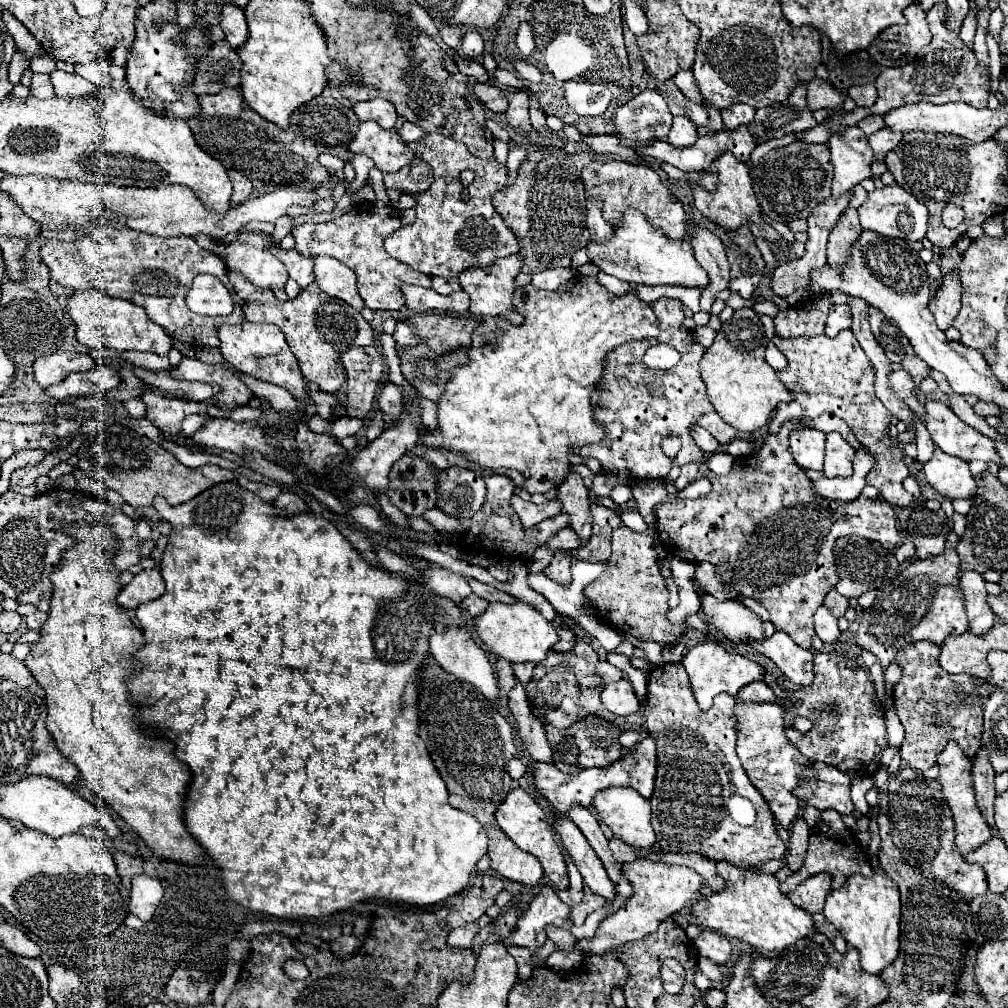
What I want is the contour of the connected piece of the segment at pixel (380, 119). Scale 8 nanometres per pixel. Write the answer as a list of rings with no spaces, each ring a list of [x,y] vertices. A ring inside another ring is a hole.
[[[384,99],[362,101],[362,103],[356,103],[352,109],[354,109],[354,113],[358,115],[360,121],[374,119],[384,129],[392,129],[396,125],[396,119],[398,119],[396,109],[388,101],[384,101]]]

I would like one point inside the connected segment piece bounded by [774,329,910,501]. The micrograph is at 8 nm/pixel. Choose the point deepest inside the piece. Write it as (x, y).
(834, 376)

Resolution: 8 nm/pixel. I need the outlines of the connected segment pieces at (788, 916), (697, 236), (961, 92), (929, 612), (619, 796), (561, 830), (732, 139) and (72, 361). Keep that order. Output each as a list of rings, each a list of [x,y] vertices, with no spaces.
[[[720,861],[716,867],[726,879],[726,887],[706,899],[700,899],[692,907],[698,925],[714,929],[726,937],[746,941],[764,957],[780,955],[784,947],[814,931],[812,917],[804,909],[794,905],[784,893],[780,893],[780,881],[774,875],[740,869],[728,865],[726,861]]]
[[[708,229],[694,231],[692,247],[694,247],[696,261],[706,269],[710,277],[710,283],[702,289],[702,295],[700,295],[700,307],[704,311],[710,311],[712,303],[716,301],[716,293],[728,289],[730,285],[730,263],[726,259],[724,243]]]
[[[936,3],[928,11],[928,25],[932,33],[932,41],[928,49],[922,49],[918,57],[904,65],[904,67],[890,67],[884,69],[876,79],[878,101],[870,107],[872,115],[884,115],[890,109],[908,105],[908,103],[948,103],[948,101],[962,101],[976,109],[986,107],[988,103],[988,67],[976,61],[976,53],[968,47],[960,35],[946,25],[948,5]]]
[[[948,543],[944,553],[928,559],[914,559],[910,561],[910,567],[902,567],[900,573],[906,579],[906,587],[886,591],[886,595],[878,595],[876,591],[876,601],[868,611],[864,611],[856,635],[856,643],[862,649],[872,651],[880,663],[892,663],[896,651],[908,641],[928,639],[942,645],[946,635],[960,635],[968,629],[964,595],[960,591],[960,559],[956,547]]]
[[[630,787],[604,789],[592,803],[614,837],[632,847],[652,847],[656,833],[650,825],[650,805]]]
[[[570,819],[556,821],[556,831],[562,837],[562,843],[570,857],[574,859],[578,871],[584,877],[584,883],[590,887],[592,893],[604,897],[606,901],[614,901],[614,883],[606,875],[606,869],[602,861],[596,857],[594,849],[588,845],[586,837],[576,829],[576,825]]]
[[[740,125],[738,129],[722,129],[722,131],[716,131],[716,133],[708,133],[704,137],[698,137],[698,141],[690,147],[684,147],[684,149],[678,149],[666,141],[654,141],[652,145],[648,147],[642,147],[638,153],[640,155],[646,155],[646,157],[652,157],[652,159],[658,159],[658,161],[664,161],[664,163],[670,163],[674,167],[678,167],[680,171],[684,173],[690,173],[690,171],[704,171],[708,169],[708,165],[724,151],[730,151],[734,153],[736,159],[740,161],[748,161],[750,159],[750,153],[754,151],[754,147],[758,147],[758,139],[750,133],[750,127],[748,125]]]
[[[54,351],[34,361],[34,377],[40,383],[40,387],[48,387],[60,383],[72,371],[88,371],[94,365],[94,359],[86,353]]]

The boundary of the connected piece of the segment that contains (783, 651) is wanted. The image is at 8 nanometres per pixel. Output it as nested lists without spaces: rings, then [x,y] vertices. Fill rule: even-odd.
[[[776,631],[772,637],[764,641],[754,641],[752,643],[754,651],[766,655],[772,659],[778,669],[796,685],[812,685],[814,681],[814,671],[812,671],[812,649],[802,649],[792,641],[790,635],[784,631]]]

